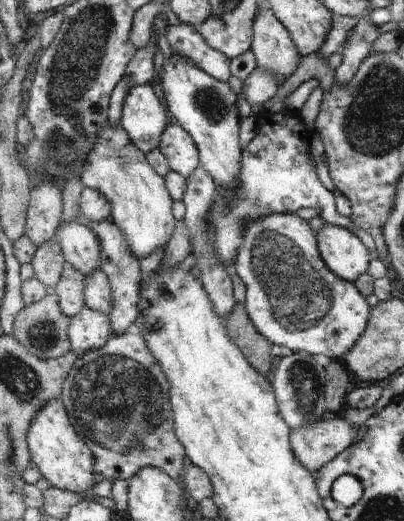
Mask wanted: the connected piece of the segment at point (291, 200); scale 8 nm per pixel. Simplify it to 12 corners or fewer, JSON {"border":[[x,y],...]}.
{"border":[[298,111],[254,113],[237,189],[215,188],[207,230],[233,266],[248,222],[316,208],[372,238],[336,213],[308,160]]}

